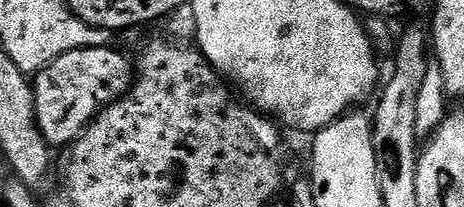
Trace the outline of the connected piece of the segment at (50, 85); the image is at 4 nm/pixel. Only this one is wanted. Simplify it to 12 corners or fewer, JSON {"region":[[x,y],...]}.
{"region":[[114,47],[61,54],[34,73],[35,117],[63,150],[127,95]]}

